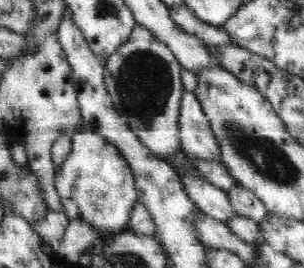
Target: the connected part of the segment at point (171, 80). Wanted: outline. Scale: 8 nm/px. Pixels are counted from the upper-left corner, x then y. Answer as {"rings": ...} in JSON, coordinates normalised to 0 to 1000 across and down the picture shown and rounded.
{"rings":[[[457,93],[391,190],[352,209],[339,235],[345,328],[372,369],[378,418],[411,444],[421,481],[510,593],[559,612],[595,541],[586,444],[609,340],[595,295],[602,250],[543,164]]]}

